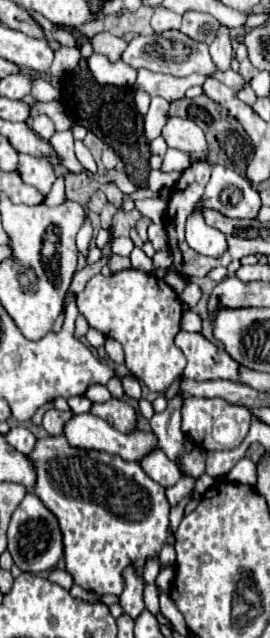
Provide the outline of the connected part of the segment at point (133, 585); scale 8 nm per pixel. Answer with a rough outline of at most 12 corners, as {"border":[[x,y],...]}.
{"border":[[125,568],[119,604],[133,620],[145,610],[143,580]]}

